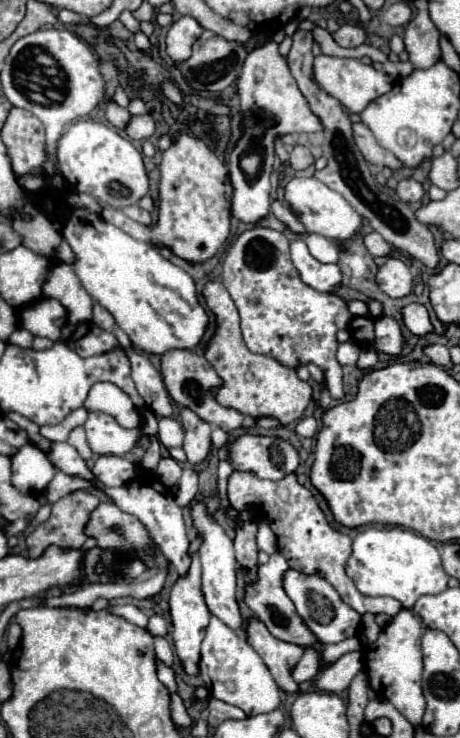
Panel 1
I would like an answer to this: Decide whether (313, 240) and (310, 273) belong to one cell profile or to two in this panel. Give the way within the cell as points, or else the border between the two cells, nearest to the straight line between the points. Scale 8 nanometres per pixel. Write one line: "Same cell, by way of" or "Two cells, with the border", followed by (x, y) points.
Two cells, with the border (303, 237), (305, 244), (308, 246), (309, 252), (311, 253), (311, 256), (313, 256), (315, 260), (318, 260), (323, 264), (337, 262)

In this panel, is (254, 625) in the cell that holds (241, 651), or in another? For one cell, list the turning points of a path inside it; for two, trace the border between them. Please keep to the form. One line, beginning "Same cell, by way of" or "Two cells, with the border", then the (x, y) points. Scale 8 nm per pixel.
Two cells, with the border (244, 632), (247, 642), (261, 656), (282, 693)

